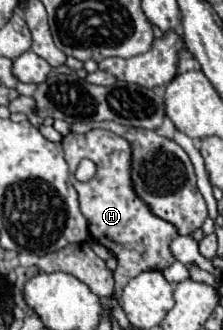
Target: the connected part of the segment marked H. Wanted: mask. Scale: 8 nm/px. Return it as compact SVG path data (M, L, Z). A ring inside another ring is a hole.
M92 129L84 135L68 133L62 139L62 145L64 145L66 163L70 169L70 183L78 191L82 215L88 219L88 231L94 241L110 249L114 257L118 259L118 267L114 269L114 279L116 279L114 297L120 299L122 287L132 277L136 277L142 271L164 269L174 263L174 257L168 245L172 239L178 237L176 227L152 215L148 205L134 195L132 183L130 183L130 145L124 137L118 137L106 129ZM84 157L92 159L98 171L90 181L80 183L74 179L74 171Z

